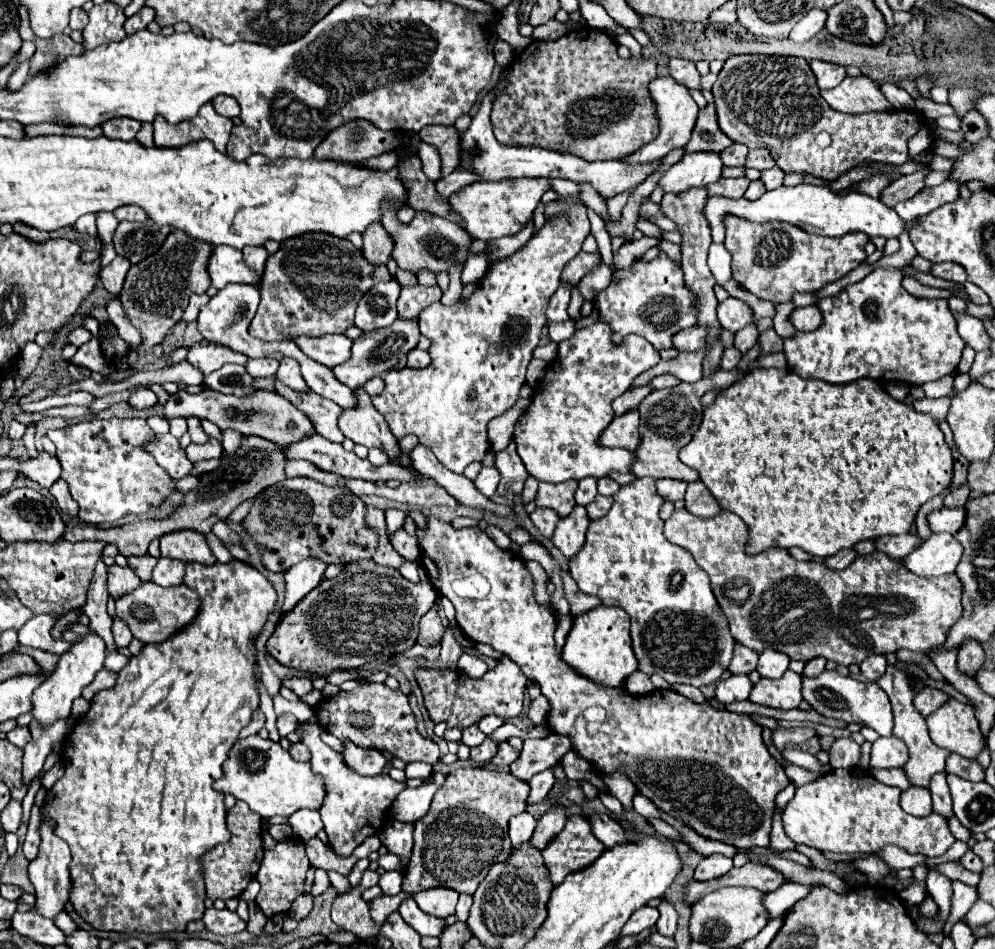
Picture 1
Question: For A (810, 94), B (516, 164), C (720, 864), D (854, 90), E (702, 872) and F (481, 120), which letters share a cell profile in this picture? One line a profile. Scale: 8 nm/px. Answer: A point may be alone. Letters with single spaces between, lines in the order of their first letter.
A
B F
C E
D

